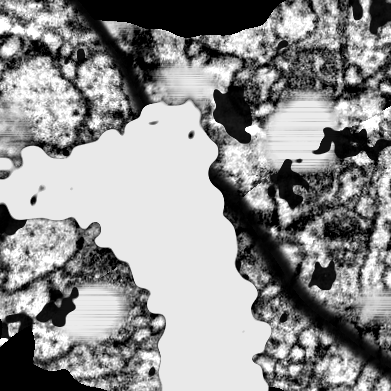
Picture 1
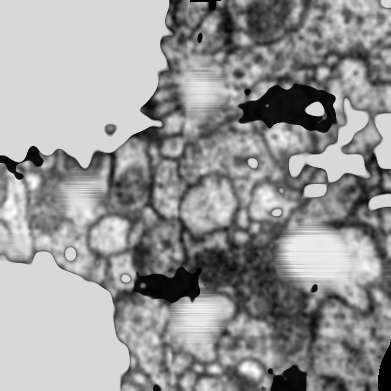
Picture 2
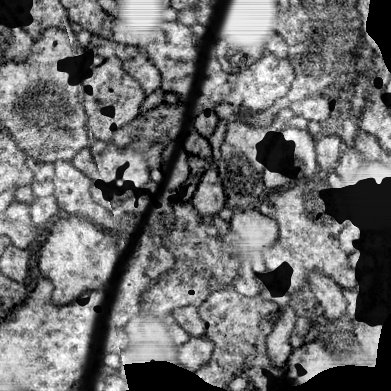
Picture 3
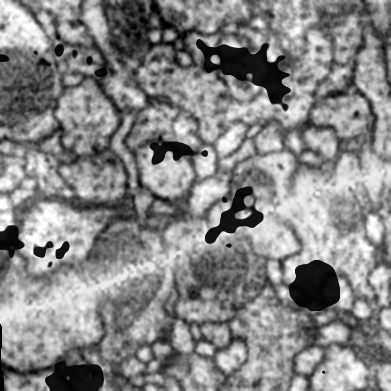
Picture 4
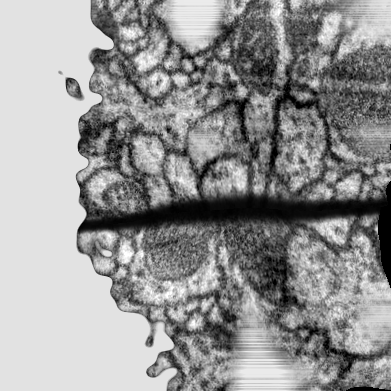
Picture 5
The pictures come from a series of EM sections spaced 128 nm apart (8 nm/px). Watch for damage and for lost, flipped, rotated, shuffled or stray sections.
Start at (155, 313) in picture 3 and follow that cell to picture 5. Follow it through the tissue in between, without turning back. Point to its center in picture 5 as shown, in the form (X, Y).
(174, 256)

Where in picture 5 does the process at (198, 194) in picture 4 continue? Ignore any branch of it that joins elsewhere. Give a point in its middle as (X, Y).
(159, 191)

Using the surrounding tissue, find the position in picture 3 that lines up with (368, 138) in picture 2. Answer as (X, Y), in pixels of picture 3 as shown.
(38, 136)

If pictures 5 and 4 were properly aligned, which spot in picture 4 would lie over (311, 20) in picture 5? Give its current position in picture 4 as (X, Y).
(71, 12)

